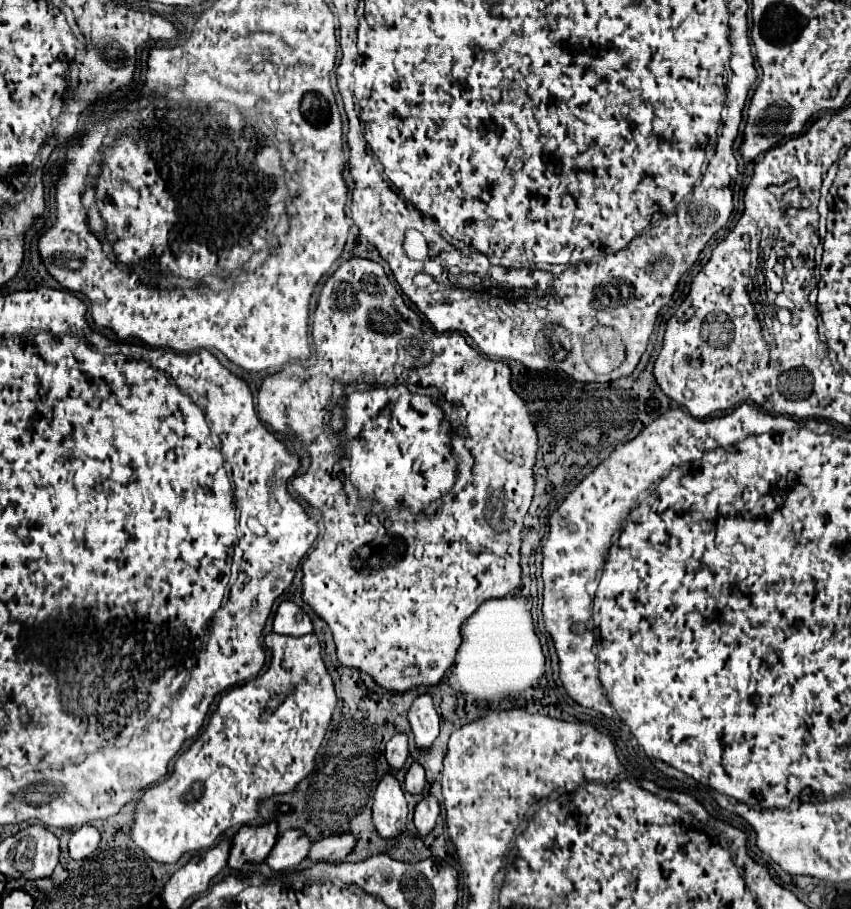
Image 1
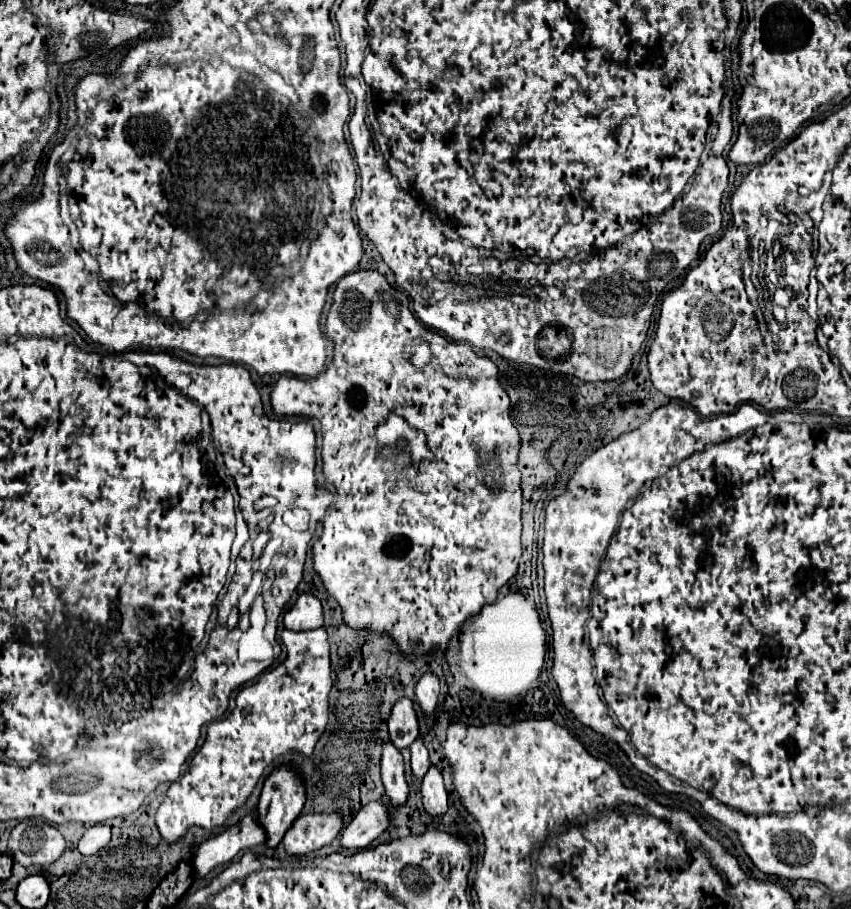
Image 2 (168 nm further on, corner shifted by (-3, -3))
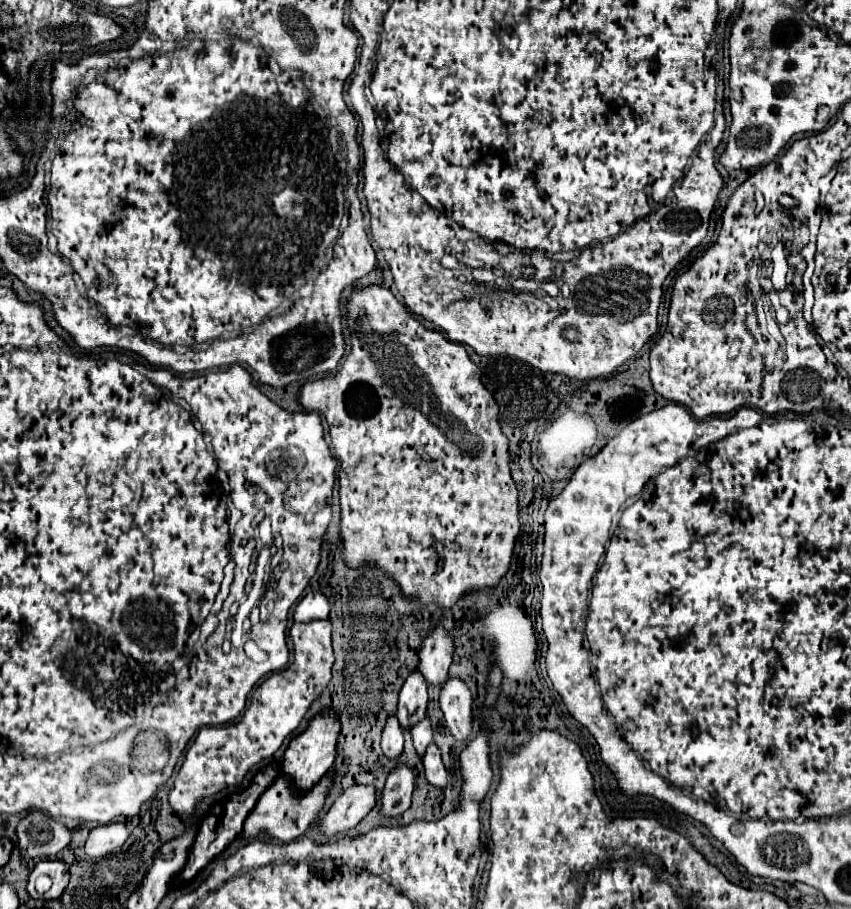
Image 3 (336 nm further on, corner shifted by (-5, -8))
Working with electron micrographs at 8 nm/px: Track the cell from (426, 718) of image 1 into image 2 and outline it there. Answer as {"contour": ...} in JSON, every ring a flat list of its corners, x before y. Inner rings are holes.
{"contour":[[425,674,417,688,415,688,415,700,421,706,425,716,435,714,437,710,437,696,439,696,439,680,435,674]]}

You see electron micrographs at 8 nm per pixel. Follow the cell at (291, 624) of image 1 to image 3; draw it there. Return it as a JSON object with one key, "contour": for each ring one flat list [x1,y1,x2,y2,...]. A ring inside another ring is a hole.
{"contour":[[311,591,299,601,293,617,295,617,295,621,327,619,329,617,329,599,321,591]]}

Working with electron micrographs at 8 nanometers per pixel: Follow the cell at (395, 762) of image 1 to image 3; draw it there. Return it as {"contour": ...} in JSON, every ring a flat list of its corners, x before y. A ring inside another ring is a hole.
{"contour":[[413,671,409,673,409,677,401,687,395,715,401,727,409,729,423,719,425,709,427,709,427,681,423,681,423,675,419,671]]}

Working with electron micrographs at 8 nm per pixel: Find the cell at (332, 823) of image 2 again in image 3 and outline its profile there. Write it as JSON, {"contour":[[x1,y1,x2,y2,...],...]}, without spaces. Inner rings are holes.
{"contour":[[353,785,349,789,345,789,335,803,331,805,329,813,321,819,321,823,315,823,327,837,335,837,341,833,347,833,349,829,353,829,373,807,377,805,377,789,373,785]]}

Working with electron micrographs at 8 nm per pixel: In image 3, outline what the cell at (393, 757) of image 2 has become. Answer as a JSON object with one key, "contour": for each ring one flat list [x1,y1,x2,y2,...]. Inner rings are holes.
{"contour":[[389,715,383,727,383,739,381,749,389,759,395,759,403,751,403,731,395,715]]}

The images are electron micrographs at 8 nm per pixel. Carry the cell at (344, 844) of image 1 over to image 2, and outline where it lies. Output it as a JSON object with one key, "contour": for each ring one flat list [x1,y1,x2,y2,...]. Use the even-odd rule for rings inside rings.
{"contour":[[369,802,363,806,355,818,341,830,341,848,363,850,367,848,385,828,389,826,387,808,381,802]]}

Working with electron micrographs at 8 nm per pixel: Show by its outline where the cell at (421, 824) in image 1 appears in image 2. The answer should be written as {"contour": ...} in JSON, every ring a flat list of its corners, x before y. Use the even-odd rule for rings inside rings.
{"contour":[[431,766,429,772,425,774,423,782,421,782,421,794,423,794,423,808,429,816,443,816,447,812,447,790,441,778,439,768]]}

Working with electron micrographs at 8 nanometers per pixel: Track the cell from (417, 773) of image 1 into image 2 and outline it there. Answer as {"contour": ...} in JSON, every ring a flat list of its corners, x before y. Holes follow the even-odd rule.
{"contour":[[415,740,411,744,411,770,413,770,413,776,417,780,423,780,425,772,431,768,431,762,429,762,429,754,427,754,427,748,423,746,421,740]]}

